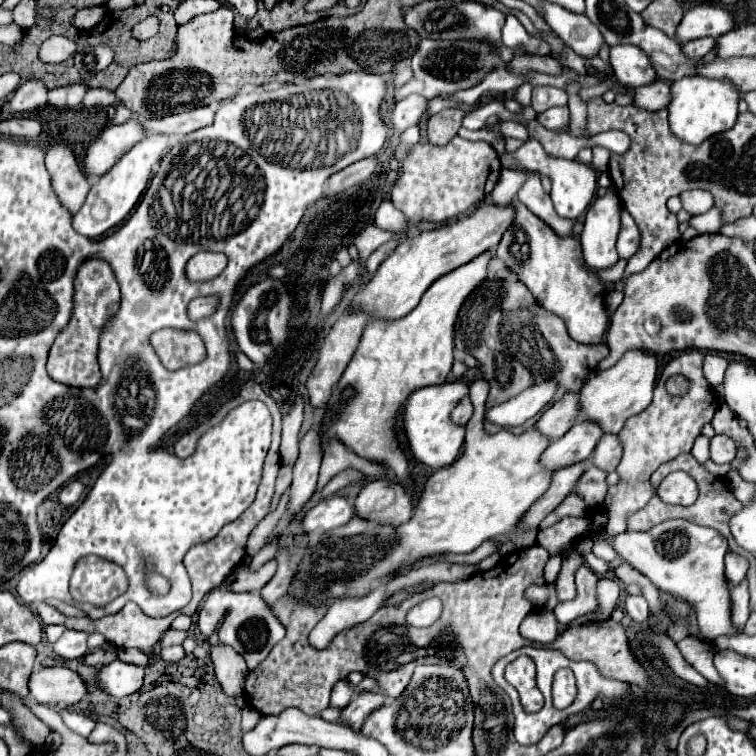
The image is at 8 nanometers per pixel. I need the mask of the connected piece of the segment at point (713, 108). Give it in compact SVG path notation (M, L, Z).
M686 76L672 84L672 102L668 104L670 130L688 144L702 144L708 136L730 130L738 118L738 102L742 94L730 80L714 80L704 76Z

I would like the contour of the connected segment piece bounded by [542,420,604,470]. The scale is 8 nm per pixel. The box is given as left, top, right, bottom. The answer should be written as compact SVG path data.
M580 420L560 440L552 442L542 454L542 464L550 470L558 470L576 462L588 460L594 452L594 444L602 438L602 428L596 422Z

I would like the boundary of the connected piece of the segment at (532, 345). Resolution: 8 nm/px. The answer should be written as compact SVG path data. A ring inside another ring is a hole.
M486 280L476 288L464 302L454 332L456 348L478 360L482 378L490 384L486 408L498 406L544 380L558 384L558 398L566 392L578 392L588 374L608 356L606 344L586 346L574 342L564 322L538 306L528 288L518 280Z

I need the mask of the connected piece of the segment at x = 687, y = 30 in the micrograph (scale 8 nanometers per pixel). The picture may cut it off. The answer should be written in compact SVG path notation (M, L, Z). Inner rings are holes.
M698 4L690 8L686 16L682 18L682 24L678 26L676 42L686 44L690 40L704 38L704 36L720 38L726 32L730 32L734 24L736 20L732 12L728 12L726 8L716 6L716 4Z

